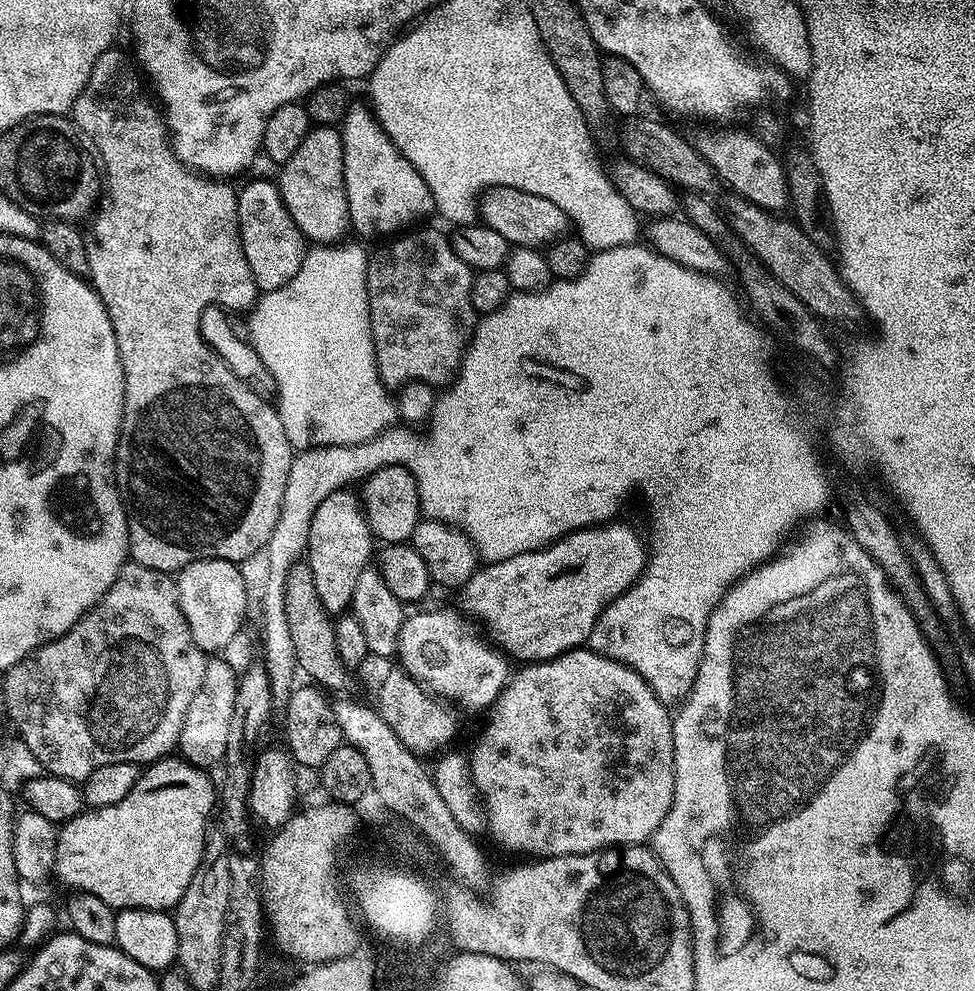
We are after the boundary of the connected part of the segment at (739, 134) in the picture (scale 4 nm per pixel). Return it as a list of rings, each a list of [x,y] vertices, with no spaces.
[[[728,128],[706,133],[696,142],[699,152],[711,166],[713,173],[732,188],[737,195],[756,203],[767,211],[778,212],[788,204],[788,183],[784,167],[777,153],[747,129]]]

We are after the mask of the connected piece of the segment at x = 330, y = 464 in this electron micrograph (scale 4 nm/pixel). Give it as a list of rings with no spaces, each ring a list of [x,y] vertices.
[[[334,444],[327,448],[305,448],[293,455],[290,474],[286,478],[286,494],[282,494],[282,510],[278,514],[278,522],[268,539],[272,544],[272,548],[269,549],[269,556],[272,556],[272,576],[268,585],[268,595],[265,596],[265,601],[260,605],[260,612],[264,614],[264,657],[262,657],[262,663],[270,679],[276,676],[276,672],[280,672],[280,676],[284,676],[284,672],[292,672],[294,641],[290,638],[290,626],[286,626],[284,587],[290,566],[299,563],[305,555],[308,535],[310,534],[310,518],[314,518],[314,510],[318,510],[318,506],[322,506],[322,502],[326,502],[326,498],[330,494],[347,489],[352,486],[348,484],[354,483],[355,480],[360,482],[365,479],[366,473],[350,464],[348,447],[349,445],[346,444]]]

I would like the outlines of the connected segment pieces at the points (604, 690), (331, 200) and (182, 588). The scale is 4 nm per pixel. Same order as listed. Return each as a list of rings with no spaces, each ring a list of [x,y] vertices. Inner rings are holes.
[[[587,646],[572,649],[555,656],[553,660],[528,662],[521,672],[513,671],[510,679],[498,694],[491,708],[487,709],[488,725],[480,732],[476,745],[470,755],[470,779],[473,789],[486,813],[486,828],[504,848],[512,852],[521,852],[524,858],[547,858],[550,856],[573,856],[598,852],[602,848],[644,844],[651,841],[658,830],[662,818],[672,805],[676,779],[674,778],[674,730],[673,713],[669,705],[658,699],[654,690],[633,668],[627,668],[617,660],[600,656]]]
[[[332,126],[313,127],[294,158],[287,160],[279,172],[280,197],[305,241],[316,246],[339,245],[350,232],[341,133]]]
[[[195,560],[180,569],[175,577],[178,606],[182,606],[182,614],[186,618],[186,626],[190,626],[190,638],[198,642],[205,654],[220,654],[230,641],[241,635],[240,627],[244,624],[244,615],[250,608],[249,595],[243,584],[239,567],[230,560]]]

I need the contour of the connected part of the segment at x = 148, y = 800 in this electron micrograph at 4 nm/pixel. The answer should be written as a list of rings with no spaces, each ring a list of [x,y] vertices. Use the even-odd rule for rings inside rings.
[[[165,758],[147,765],[141,771],[138,782],[134,782],[134,790],[130,790],[130,794],[126,794],[126,798],[122,798],[122,802],[114,802],[114,806],[106,806],[105,808],[84,810],[71,820],[64,821],[56,837],[56,866],[54,872],[57,877],[60,875],[66,883],[72,885],[70,886],[72,888],[102,898],[102,902],[106,902],[114,910],[121,908],[149,908],[151,912],[162,912],[175,909],[181,898],[186,894],[190,882],[205,863],[204,843],[208,840],[208,823],[211,820],[213,823],[214,813],[218,808],[218,788],[214,782],[212,785],[212,780],[208,777],[211,775],[205,769],[197,768],[195,764],[189,764],[183,758],[172,759]]]

